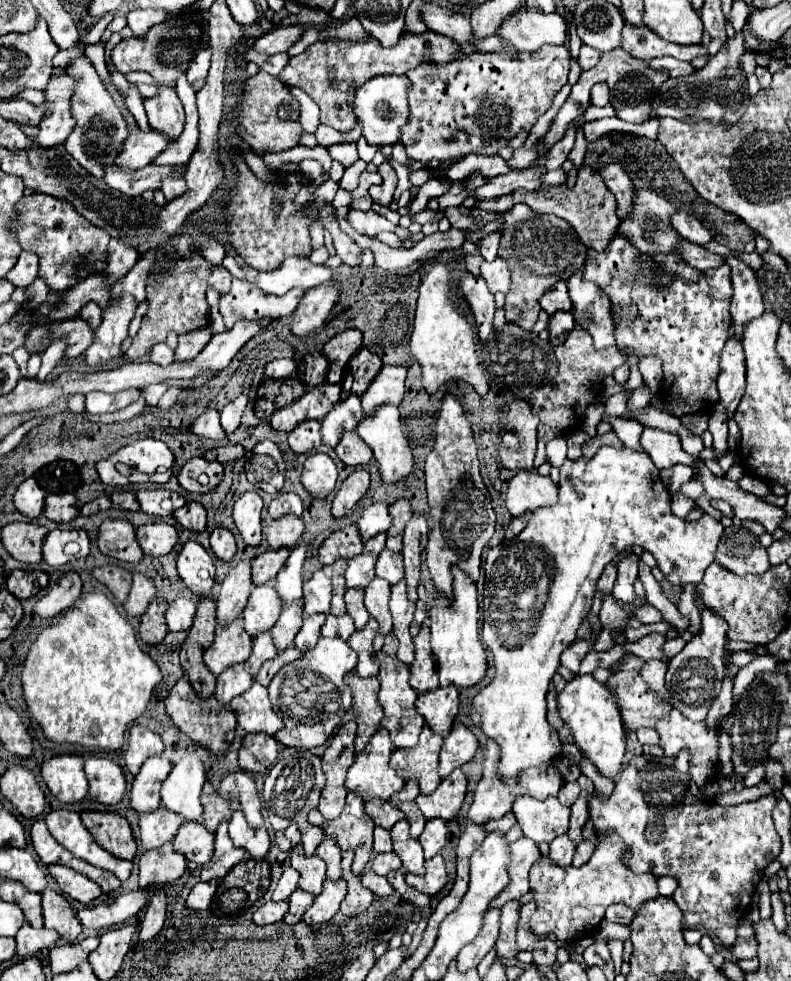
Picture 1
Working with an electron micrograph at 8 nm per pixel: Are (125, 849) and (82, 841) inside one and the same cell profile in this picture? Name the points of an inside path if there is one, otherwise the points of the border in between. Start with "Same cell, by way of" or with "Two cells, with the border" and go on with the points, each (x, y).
Two cells, with the border (80, 814), (81, 821), (87, 828), (87, 831), (91, 833), (93, 839), (105, 851), (119, 859), (132, 861)

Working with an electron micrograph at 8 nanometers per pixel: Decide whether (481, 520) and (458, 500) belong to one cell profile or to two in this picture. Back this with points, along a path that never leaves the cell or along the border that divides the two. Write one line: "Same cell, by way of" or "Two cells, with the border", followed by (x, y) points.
Same cell, by way of (467, 516)

